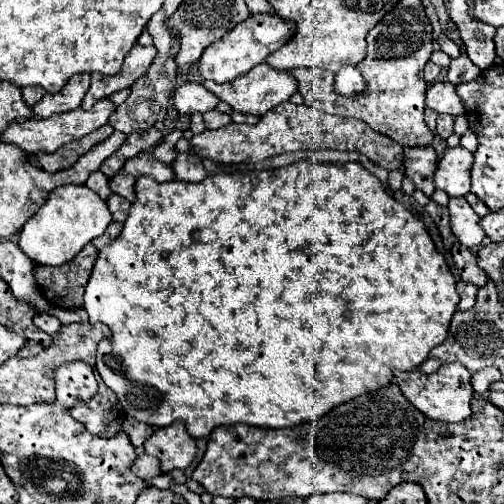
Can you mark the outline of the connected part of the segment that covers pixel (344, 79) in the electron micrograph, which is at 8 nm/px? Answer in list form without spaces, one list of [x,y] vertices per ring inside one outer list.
[[[344,67],[334,79],[334,89],[346,97],[358,95],[364,89],[364,81],[362,81],[360,71],[356,67]]]

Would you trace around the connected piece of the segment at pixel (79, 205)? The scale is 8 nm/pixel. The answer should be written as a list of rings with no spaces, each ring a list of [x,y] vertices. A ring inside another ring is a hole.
[[[62,185],[48,195],[42,209],[32,215],[20,231],[20,249],[40,265],[62,265],[70,261],[86,243],[100,237],[112,221],[106,201],[96,197],[86,185]]]

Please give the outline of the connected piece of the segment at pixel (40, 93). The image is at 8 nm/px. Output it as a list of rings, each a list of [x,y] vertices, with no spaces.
[[[24,87],[22,89],[22,97],[24,97],[24,103],[28,105],[28,107],[32,107],[34,103],[38,103],[42,97],[44,97],[44,89],[40,89],[40,87]]]

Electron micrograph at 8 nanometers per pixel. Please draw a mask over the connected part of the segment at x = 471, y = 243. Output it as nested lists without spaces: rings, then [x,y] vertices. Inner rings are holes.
[[[464,197],[450,199],[450,227],[458,241],[466,247],[476,247],[486,237],[484,229],[480,227],[480,215],[470,207],[470,203]]]

